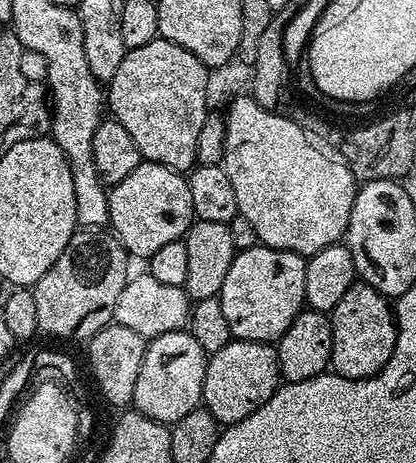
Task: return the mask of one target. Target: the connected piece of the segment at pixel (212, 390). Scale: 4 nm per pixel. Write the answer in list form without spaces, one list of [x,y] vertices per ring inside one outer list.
[[[234,340],[210,355],[204,377],[203,409],[209,410],[221,427],[246,420],[250,412],[258,412],[282,384],[275,345],[271,342]]]

